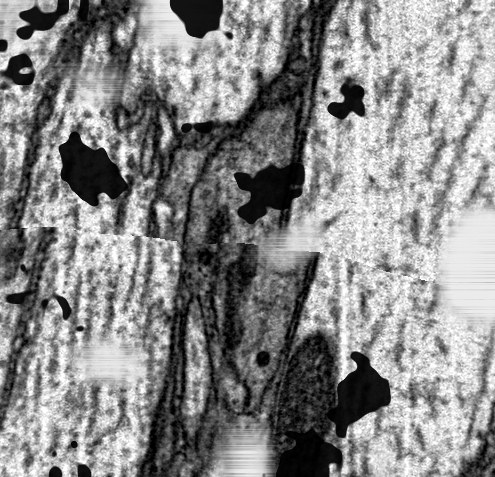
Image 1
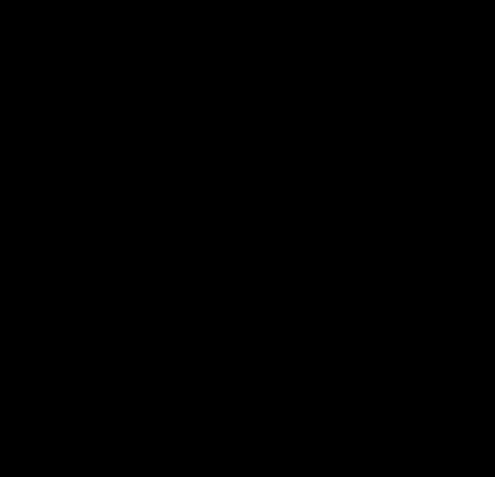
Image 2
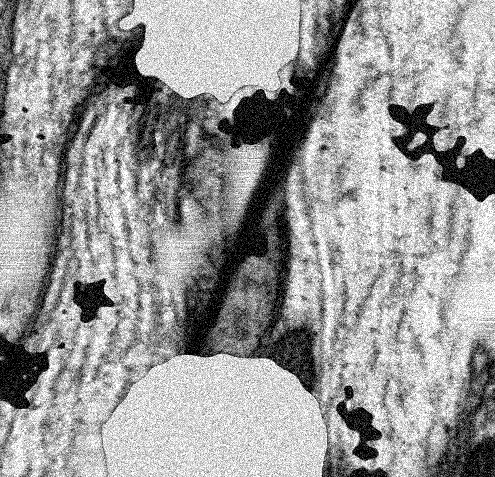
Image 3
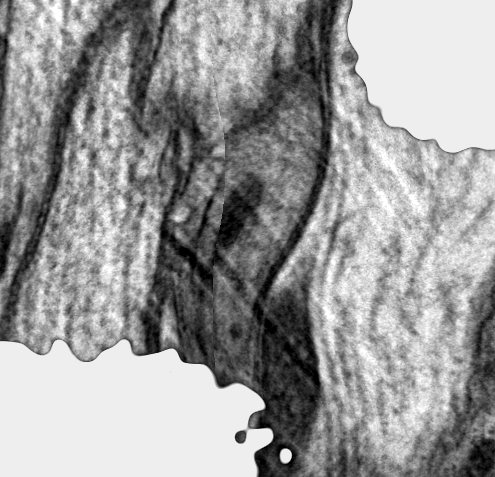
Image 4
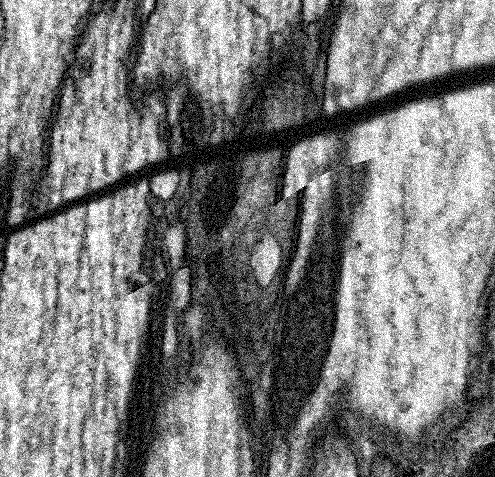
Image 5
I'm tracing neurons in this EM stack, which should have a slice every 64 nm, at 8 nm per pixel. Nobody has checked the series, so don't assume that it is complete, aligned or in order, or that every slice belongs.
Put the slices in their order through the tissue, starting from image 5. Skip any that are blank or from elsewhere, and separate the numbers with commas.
5, 4, 1, 3

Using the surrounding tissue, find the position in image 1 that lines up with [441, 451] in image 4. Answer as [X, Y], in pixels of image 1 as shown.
[460, 467]

